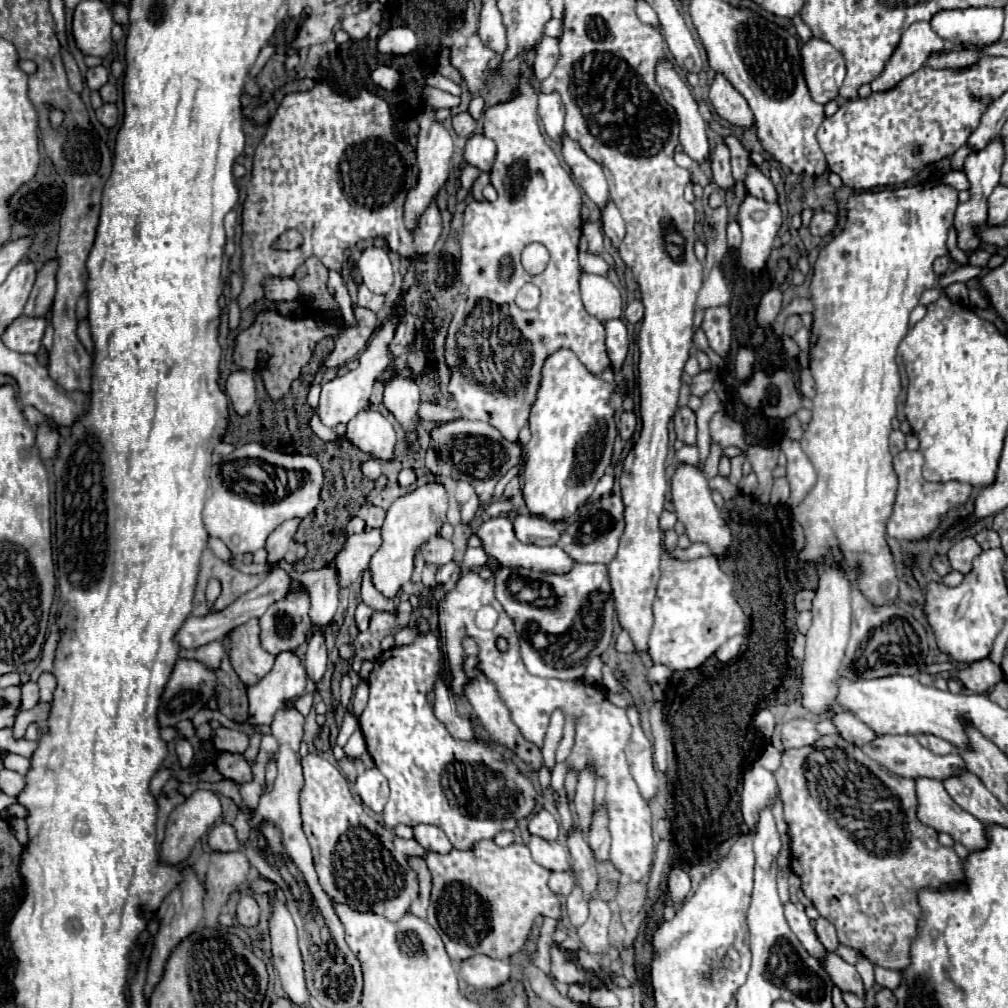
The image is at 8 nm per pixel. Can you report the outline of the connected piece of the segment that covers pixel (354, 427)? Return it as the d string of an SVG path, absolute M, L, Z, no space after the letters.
M363 410L347 424L347 440L379 460L395 460L397 436L389 420L375 410Z

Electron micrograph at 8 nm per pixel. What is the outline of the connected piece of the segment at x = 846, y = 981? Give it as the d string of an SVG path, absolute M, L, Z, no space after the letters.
M829 952L827 954L827 964L823 964L823 968L827 968L833 984L841 990L841 992L853 992L859 998L865 1000L865 986L863 980L859 976L859 972L855 970L855 966L843 962L837 954Z

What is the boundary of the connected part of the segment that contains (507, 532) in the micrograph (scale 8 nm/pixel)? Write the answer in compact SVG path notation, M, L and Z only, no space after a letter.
M499 516L499 518L491 518L483 522L477 530L477 536L483 540L483 550L495 556L503 566L509 566L509 568L529 568L529 570L545 572L545 574L567 574L575 566L575 560L569 554L565 554L559 546L541 548L535 544L519 542L513 530L513 522L507 516Z

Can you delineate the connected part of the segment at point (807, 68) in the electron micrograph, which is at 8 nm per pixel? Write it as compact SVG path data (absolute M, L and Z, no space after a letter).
M811 38L801 48L803 74L811 92L811 98L819 104L827 104L837 98L845 78L845 60L839 50L829 42Z

